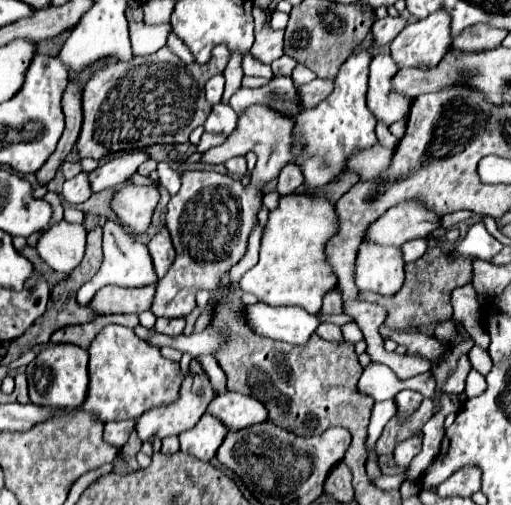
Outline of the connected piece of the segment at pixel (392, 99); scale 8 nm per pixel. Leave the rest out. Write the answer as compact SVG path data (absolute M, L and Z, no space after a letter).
M378 53L370 61L366 105L372 111L372 115L384 125L392 125L394 121L408 117L410 111L410 99L400 93L392 93L390 79L396 71L398 71L396 63L386 53Z

